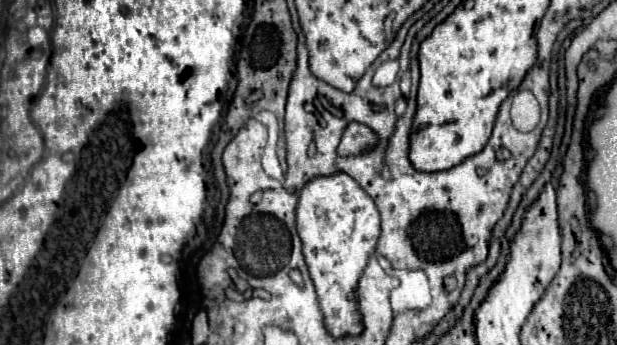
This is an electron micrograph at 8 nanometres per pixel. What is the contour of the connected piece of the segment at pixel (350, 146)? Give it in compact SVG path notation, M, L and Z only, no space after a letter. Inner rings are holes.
M350 122L337 148L339 156L358 155L378 143L377 135L367 126Z

